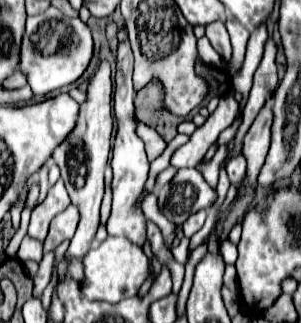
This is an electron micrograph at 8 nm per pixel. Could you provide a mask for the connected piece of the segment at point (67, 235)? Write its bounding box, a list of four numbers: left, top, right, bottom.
[43,205,79,253]

